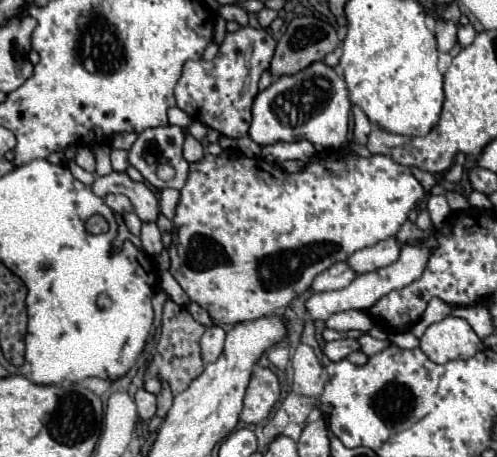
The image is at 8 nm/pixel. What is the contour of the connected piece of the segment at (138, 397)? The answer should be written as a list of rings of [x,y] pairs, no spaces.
[[[141,388],[135,394],[135,402],[137,402],[137,408],[139,408],[139,416],[145,422],[149,422],[155,416],[155,394],[149,394],[145,388]]]

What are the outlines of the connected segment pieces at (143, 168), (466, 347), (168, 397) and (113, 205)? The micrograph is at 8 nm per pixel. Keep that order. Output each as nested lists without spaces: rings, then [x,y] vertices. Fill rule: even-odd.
[[[179,126],[147,128],[139,134],[135,144],[129,148],[129,164],[135,166],[143,174],[143,178],[155,188],[181,190],[189,174],[189,162],[183,158],[183,140],[185,134]],[[161,162],[171,164],[177,170],[173,180],[163,182],[157,178],[155,170],[157,164]]]
[[[447,316],[441,322],[431,324],[421,338],[421,350],[437,364],[471,358],[481,348],[481,338],[473,332],[467,320],[457,316]]]
[[[163,382],[163,390],[161,390],[161,394],[157,394],[157,416],[159,418],[165,418],[167,410],[171,408],[171,402],[173,402],[173,394],[171,394],[167,382]]]
[[[109,194],[109,196],[105,196],[103,200],[105,200],[105,204],[107,204],[111,210],[115,210],[115,212],[119,212],[119,214],[123,214],[123,212],[133,212],[133,204],[131,204],[129,198],[123,196],[123,194]]]

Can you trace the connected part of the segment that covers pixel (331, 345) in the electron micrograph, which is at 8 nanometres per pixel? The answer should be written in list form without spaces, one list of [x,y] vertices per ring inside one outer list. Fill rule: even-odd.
[[[345,338],[345,340],[327,342],[325,348],[323,348],[325,356],[327,356],[329,360],[333,360],[333,362],[347,358],[347,356],[349,356],[351,352],[355,352],[355,350],[359,350],[359,340],[355,340],[355,338]]]

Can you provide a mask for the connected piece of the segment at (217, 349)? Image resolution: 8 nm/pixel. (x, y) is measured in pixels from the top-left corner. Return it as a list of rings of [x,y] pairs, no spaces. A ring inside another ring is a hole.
[[[209,326],[201,338],[201,354],[203,362],[215,362],[219,354],[223,352],[223,342],[225,342],[225,330],[221,326]]]

